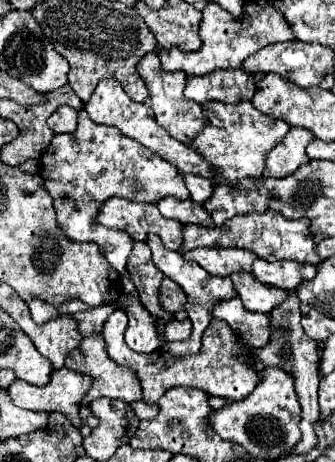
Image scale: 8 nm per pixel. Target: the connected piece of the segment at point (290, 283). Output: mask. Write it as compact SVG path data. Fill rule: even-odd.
M256 258L252 264L252 274L262 284L294 290L302 280L310 280L316 276L316 266L304 262L268 262Z

